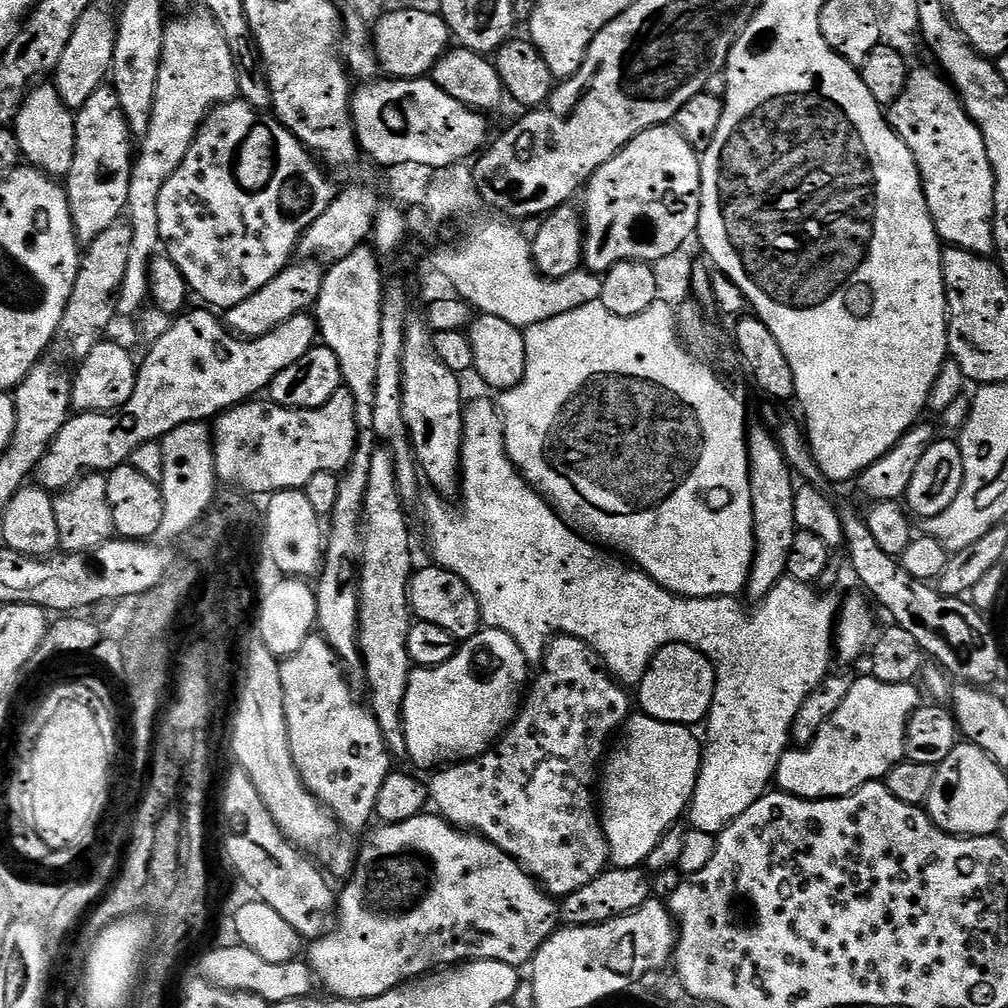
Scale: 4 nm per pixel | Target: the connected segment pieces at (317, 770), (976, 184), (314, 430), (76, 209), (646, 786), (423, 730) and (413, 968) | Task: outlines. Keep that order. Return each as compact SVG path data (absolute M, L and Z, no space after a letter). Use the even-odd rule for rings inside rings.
M319 634L308 636L306 642L302 642L302 646L293 656L283 657L280 681L284 695L290 754L294 758L294 766L302 782L335 816L341 829L351 833L350 831L356 832L359 828L366 827L368 819L371 821L376 815L378 790L382 790L382 782L386 782L389 772L394 768L394 757L383 740L382 730L372 716L371 708L356 701L351 688L353 685L340 661L337 660L336 652Z
M913 67L908 81L893 104L887 105L886 115L893 130L906 142L920 171L926 206L936 227L936 233L945 245L983 256L980 250L980 139L978 126L968 117L951 84L939 71Z
M340 387L334 394L334 398L330 398L330 402L326 402L326 406L318 406L317 408L311 408L310 410L294 410L293 408L283 408L277 404L271 402L265 402L265 404L256 404L260 402L245 402L243 404L237 404L234 408L229 408L228 411L220 413L215 417L214 425L211 429L212 448L215 452L216 460L216 479L221 485L231 486L233 489L237 489L242 493L251 494L253 497L261 498L267 497L274 492L285 492L291 488L298 488L303 490L310 478L314 478L314 474L322 474L323 472L335 472L337 474L343 473L344 469L348 467L348 463L351 462L352 456L356 453L356 442L358 439L358 429L356 426L356 407L354 406L354 398L349 394L348 389Z
M111 86L94 90L75 113L75 118L76 153L74 166L66 177L66 191L76 239L87 246L125 215L134 163L134 137L128 128L126 114L122 114L118 94Z
M643 714L629 715L628 719L622 725L622 731L619 733L618 739L615 741L614 747L611 749L610 755L607 757L606 763L602 768L602 783L598 788L598 815L601 824L604 825L604 838L608 843L608 858L611 867L614 868L638 868L645 863L647 856L654 846L659 844L659 840L679 821L679 816L683 817L687 813L688 805L692 802L692 795L696 789L696 779L700 773L700 761L702 759L701 741L696 741L696 736L691 727L686 724L671 724L670 722L662 722L655 720Z
M484 628L436 668L412 670L403 715L407 759L420 768L439 770L489 751L511 728L522 707L530 684L528 668L526 654L510 634Z
M421 814L419 816L415 816L414 818L410 818L410 822L402 822L401 824L385 824L383 826L377 827L377 832L373 834L372 837L369 838L368 841L364 844L364 849L359 849L358 855L355 857L354 863L352 865L352 871L350 875L347 877L346 883L348 885L345 886L344 889L339 889L338 892L338 915L334 920L334 927L327 931L320 939L316 939L311 941L310 949L306 952L306 960L312 969L312 975L318 981L319 987L320 984L322 987L328 991L328 994L331 994L335 999L338 1000L369 1000L370 998L374 998L375 996L381 996L382 994L386 994L390 990L394 990L396 987L401 984L405 984L408 981L413 981L419 977L423 977L428 975L429 973L434 973L437 970L443 969L445 966L453 966L457 964L463 964L465 961L472 960L493 960L494 962L504 962L508 964L512 964L515 966L523 966L527 965L533 958L536 956L536 952L543 944L546 943L552 936L553 932L557 931L558 928L558 904L553 897L549 896L547 892L544 891L543 887L533 878L533 876L526 871L526 869L521 866L518 861L512 857L507 856L501 848L498 848L490 843L489 840L484 839L482 836L475 835L465 829L455 828L453 824L448 823L447 820L444 819L443 816L439 814L431 814L432 816L428 816L429 814Z

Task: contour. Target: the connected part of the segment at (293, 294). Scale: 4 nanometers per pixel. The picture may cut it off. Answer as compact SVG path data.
M300 258L283 268L278 278L270 278L258 294L250 294L246 302L238 302L238 306L227 309L222 320L229 332L241 338L255 338L270 334L282 322L290 322L290 318L311 313L316 307L326 268L315 258Z

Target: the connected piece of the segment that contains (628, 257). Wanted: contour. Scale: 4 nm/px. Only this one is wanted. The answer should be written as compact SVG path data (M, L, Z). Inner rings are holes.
M671 123L659 124L656 128L646 130L638 134L620 149L620 153L610 162L606 162L602 167L596 169L596 173L589 178L586 187L583 189L584 208L582 206L583 234L584 234L584 254L583 267L590 272L597 274L607 274L616 264L624 261L653 262L666 258L678 251L686 242L686 238L698 232L700 226L700 156L695 152L693 141L687 139L676 126Z

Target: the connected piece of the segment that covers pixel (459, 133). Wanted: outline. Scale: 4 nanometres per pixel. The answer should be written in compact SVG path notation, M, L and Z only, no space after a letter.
M376 78L365 83L365 88L355 89L352 97L352 124L356 128L356 143L360 145L361 153L383 166L420 162L437 170L471 161L489 143L489 117L458 102L458 98L450 98L450 94L446 94L446 90L439 88L430 78L408 79Z

